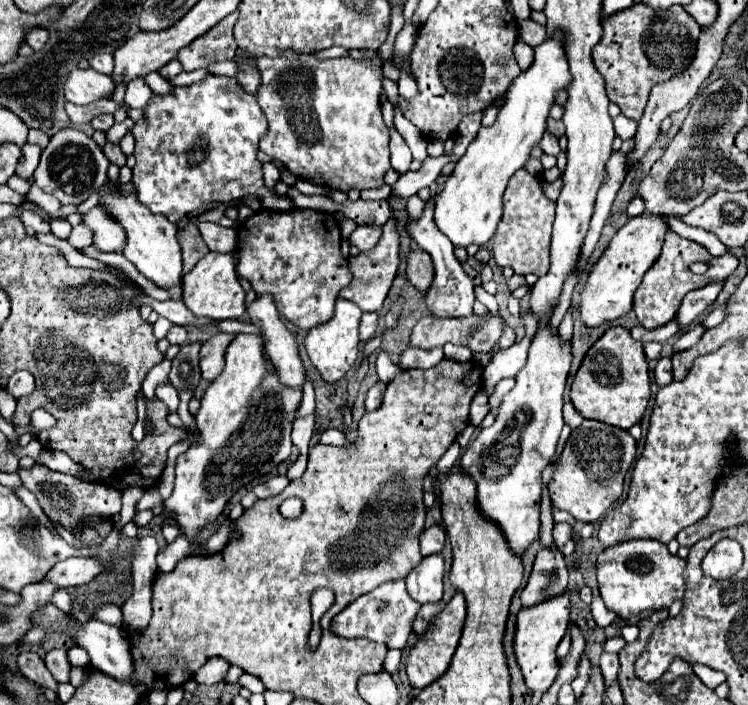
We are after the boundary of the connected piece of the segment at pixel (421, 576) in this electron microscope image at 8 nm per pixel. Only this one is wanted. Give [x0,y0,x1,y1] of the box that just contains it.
[406,554,444,604]

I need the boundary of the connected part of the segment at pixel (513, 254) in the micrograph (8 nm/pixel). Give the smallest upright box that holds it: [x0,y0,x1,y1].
[492,170,556,276]

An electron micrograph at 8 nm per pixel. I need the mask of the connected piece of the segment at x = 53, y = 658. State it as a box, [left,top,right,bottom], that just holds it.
[46,650,72,682]

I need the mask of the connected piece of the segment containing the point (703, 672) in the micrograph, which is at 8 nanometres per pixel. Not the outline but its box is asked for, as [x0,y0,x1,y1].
[692,664,726,688]

